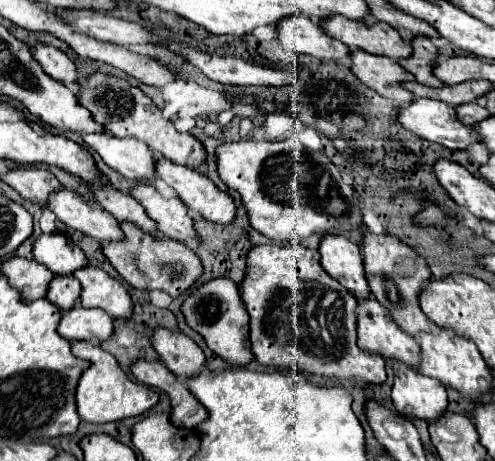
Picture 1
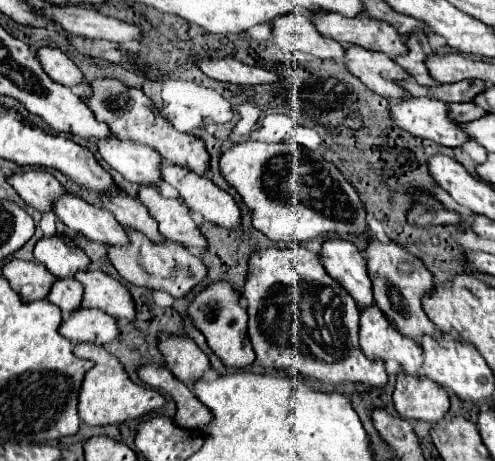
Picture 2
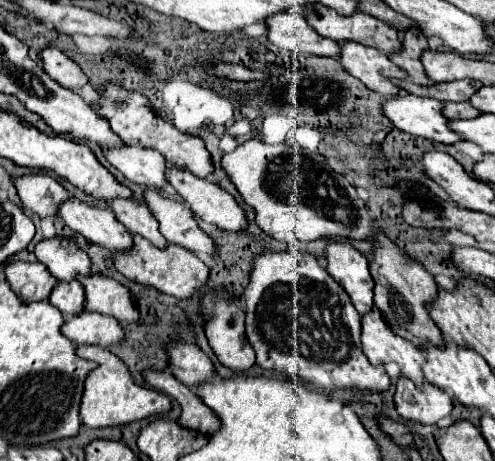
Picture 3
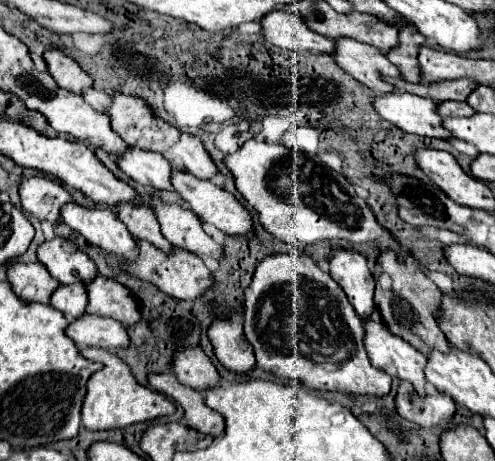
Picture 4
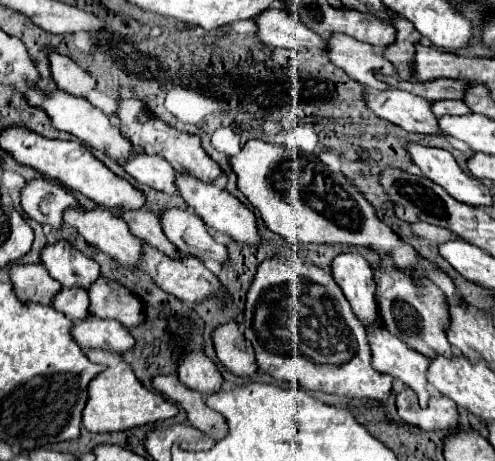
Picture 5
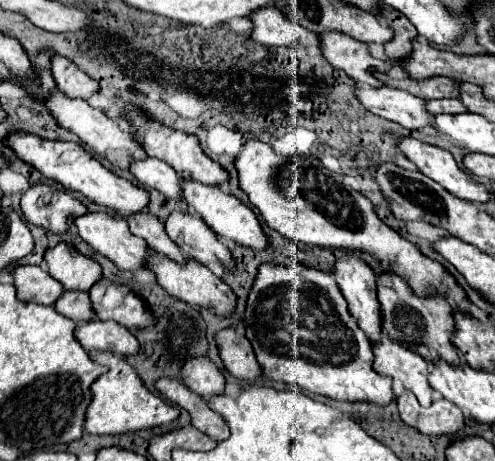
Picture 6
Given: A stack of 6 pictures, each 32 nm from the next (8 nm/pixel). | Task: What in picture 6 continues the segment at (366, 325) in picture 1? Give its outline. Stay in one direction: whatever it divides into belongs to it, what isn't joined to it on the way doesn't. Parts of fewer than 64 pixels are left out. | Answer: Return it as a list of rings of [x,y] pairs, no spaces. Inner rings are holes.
[[[386,332],[372,340],[374,370],[382,376],[400,380],[406,390],[412,390],[422,406],[432,404],[434,390],[428,384],[430,362],[426,362],[416,352],[404,348],[398,340],[392,340]]]

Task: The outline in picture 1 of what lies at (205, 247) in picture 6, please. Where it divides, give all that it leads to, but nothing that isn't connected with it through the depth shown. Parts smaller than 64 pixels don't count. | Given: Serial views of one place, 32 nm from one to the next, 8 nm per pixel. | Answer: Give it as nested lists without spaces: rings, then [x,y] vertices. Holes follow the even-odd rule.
[[[136,182],[130,194],[144,206],[164,236],[178,242],[196,240],[194,222],[180,198],[164,198],[152,184],[146,182]]]

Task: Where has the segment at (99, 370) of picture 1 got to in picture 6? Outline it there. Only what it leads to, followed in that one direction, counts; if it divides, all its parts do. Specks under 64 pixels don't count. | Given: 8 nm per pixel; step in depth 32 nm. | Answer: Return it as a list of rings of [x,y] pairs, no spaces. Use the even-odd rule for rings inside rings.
[[[90,352],[90,358],[108,368],[104,376],[98,376],[96,382],[92,382],[92,404],[88,406],[88,416],[84,418],[84,428],[90,434],[126,434],[168,424],[178,418],[178,406],[152,394],[124,358],[112,352]]]

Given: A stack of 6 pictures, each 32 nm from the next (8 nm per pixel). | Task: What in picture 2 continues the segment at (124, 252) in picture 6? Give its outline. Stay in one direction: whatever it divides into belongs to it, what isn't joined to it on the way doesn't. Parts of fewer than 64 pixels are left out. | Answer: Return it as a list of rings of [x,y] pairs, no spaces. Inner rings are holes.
[[[64,192],[54,202],[54,214],[72,230],[84,234],[94,242],[102,242],[108,246],[126,244],[128,236],[124,226],[102,206],[88,204],[76,194]]]

